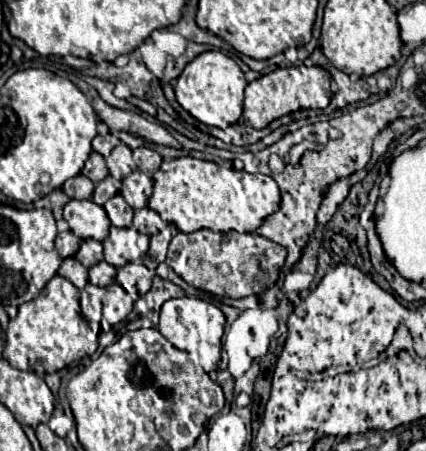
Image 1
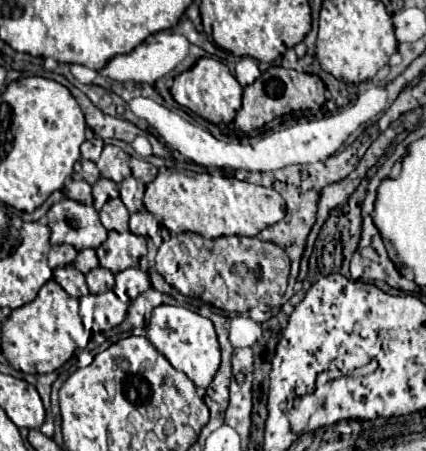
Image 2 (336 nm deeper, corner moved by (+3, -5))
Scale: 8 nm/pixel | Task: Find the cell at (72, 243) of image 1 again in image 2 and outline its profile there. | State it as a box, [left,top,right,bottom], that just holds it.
[49,245,77,269]

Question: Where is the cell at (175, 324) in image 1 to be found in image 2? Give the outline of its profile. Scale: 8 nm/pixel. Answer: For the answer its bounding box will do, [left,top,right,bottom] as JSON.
[147,305,221,389]

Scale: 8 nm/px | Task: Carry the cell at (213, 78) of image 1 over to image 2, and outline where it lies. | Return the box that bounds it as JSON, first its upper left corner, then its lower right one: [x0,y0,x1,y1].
[171,57,241,123]

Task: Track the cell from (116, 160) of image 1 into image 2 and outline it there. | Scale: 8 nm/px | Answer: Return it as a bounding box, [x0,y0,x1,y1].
[97,145,131,183]

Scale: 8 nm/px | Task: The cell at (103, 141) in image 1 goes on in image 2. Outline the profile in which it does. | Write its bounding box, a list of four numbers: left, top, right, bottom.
[81,141,101,161]

